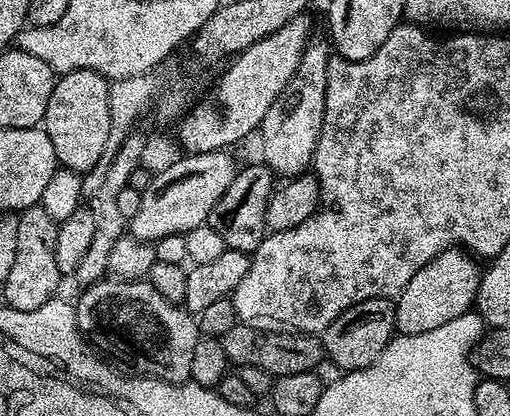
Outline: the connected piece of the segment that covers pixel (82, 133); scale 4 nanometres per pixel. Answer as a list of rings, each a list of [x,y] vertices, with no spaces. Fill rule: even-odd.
[[[76,69],[67,75],[57,76],[52,97],[48,97],[48,109],[44,120],[44,129],[52,141],[52,149],[56,149],[56,157],[61,166],[79,173],[85,173],[103,162],[107,154],[108,133],[110,132],[110,100],[111,80],[105,79],[100,73],[92,69]]]

